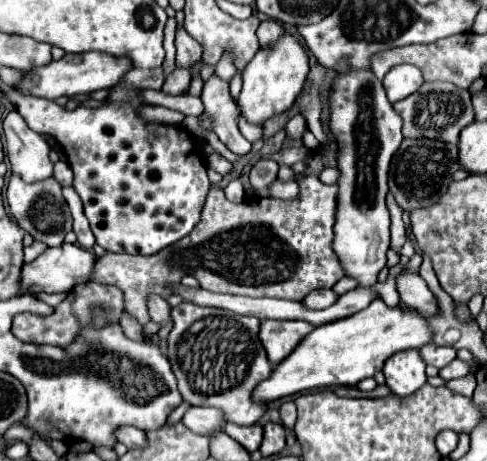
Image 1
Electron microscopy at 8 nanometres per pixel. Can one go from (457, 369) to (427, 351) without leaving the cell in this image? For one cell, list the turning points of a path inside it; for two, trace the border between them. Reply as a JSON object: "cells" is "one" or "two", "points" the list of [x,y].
{"cells":"two","points":[[440,369],[450,364],[450,362],[453,362],[457,357]]}

